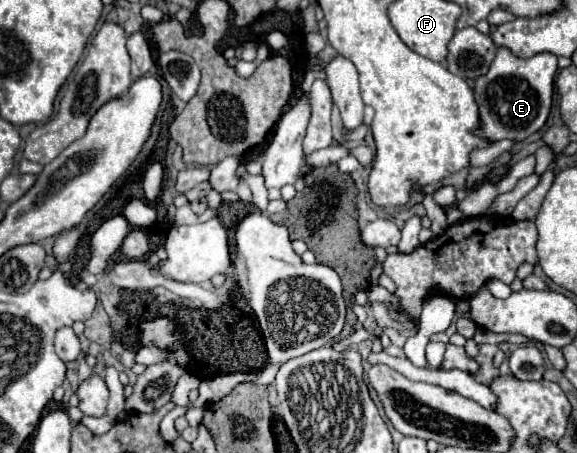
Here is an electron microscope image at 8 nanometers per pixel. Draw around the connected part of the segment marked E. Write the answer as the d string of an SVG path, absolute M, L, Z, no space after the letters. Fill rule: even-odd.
M499 48L489 72L481 76L473 88L481 112L481 130L475 134L497 142L503 138L523 140L539 132L551 110L557 70L557 58L549 52L541 52L531 58L517 58L509 48Z

